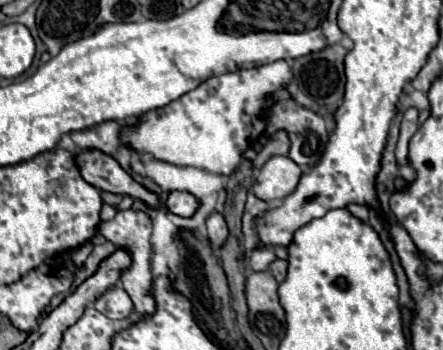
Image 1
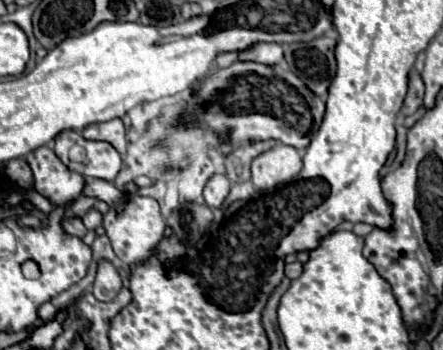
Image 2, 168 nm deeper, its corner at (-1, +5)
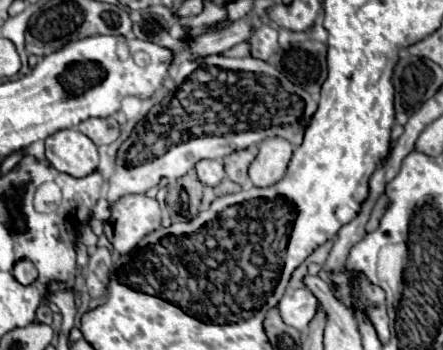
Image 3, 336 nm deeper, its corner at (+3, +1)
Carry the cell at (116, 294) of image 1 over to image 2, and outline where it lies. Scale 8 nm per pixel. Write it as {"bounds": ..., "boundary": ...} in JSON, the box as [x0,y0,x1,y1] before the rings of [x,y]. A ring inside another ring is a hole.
{"bounds":[93,259,121,301],"boundary":[[[105,259],[99,261],[97,277],[93,283],[93,295],[99,301],[111,301],[119,293],[119,289],[121,289],[121,277],[119,277],[119,271],[115,269],[115,265]]]}

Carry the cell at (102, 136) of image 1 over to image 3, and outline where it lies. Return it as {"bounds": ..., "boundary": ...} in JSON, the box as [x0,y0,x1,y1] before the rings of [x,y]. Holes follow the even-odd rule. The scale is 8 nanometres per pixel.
{"bounds":[77,117,119,145],"boundary":[[[115,117],[87,119],[77,127],[77,131],[87,135],[95,145],[109,145],[119,137],[119,123],[115,121]]]}

